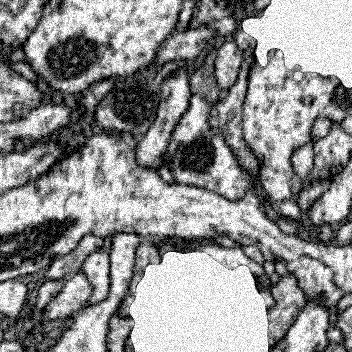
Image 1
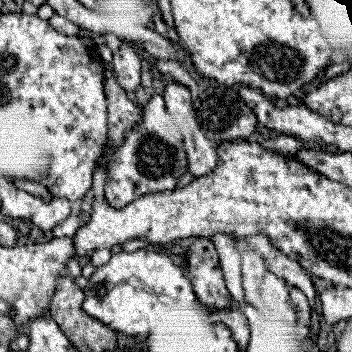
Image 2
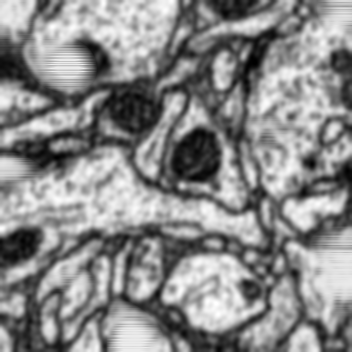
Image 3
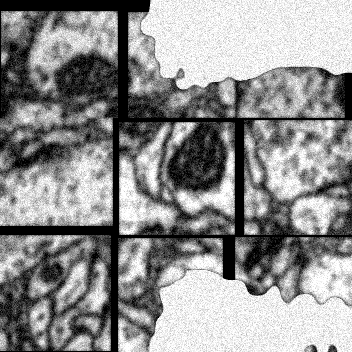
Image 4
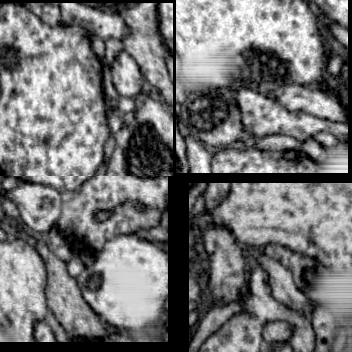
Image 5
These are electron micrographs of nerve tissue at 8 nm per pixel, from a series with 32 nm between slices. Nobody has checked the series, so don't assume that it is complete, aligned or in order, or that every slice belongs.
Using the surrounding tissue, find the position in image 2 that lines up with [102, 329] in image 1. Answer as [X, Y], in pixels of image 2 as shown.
[253, 333]

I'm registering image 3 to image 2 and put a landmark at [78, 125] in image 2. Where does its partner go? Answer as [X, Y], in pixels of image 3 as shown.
[273, 125]

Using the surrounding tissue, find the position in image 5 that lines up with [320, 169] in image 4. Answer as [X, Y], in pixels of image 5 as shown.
[35, 172]

